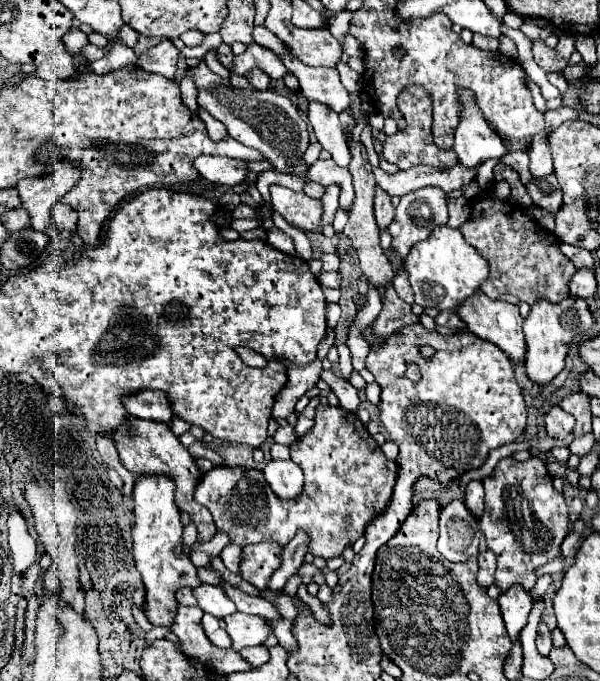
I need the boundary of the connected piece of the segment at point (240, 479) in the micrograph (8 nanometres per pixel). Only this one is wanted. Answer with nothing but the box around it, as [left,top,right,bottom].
[194,404,396,560]

